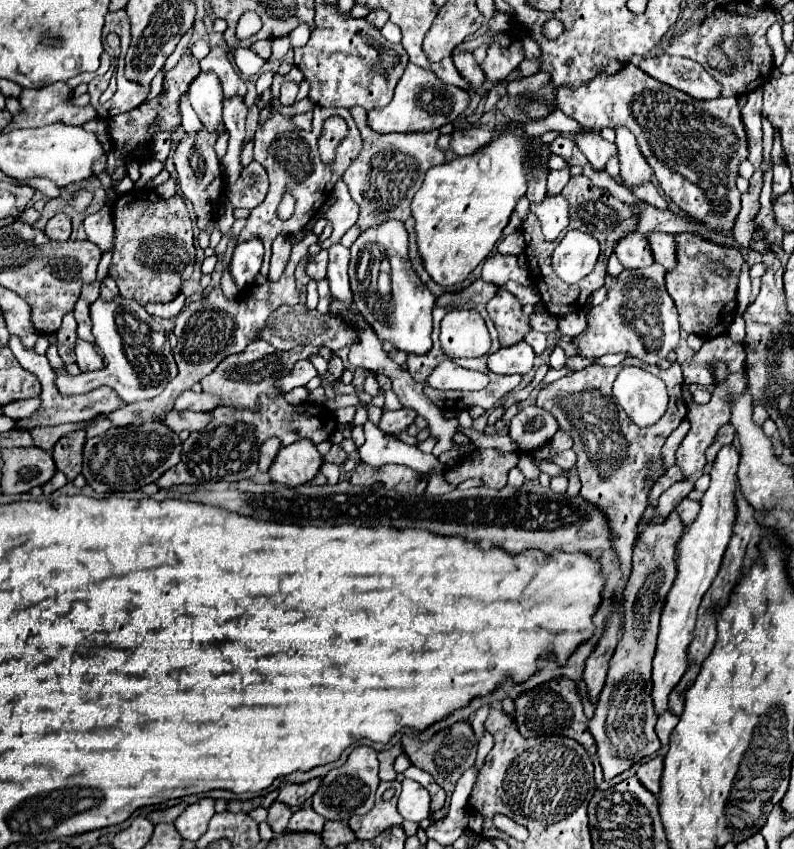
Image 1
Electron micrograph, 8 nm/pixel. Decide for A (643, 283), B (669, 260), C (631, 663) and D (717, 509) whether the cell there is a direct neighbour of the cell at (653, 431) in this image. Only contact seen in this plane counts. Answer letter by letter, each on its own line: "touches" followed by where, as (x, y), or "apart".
A: touches (642, 360)
B: apart
C: touches (631, 556)
D: apart

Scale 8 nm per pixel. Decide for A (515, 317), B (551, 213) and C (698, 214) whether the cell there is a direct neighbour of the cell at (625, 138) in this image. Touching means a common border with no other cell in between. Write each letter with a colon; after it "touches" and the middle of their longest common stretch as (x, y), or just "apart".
A: apart
B: apart
C: touches (637, 145)

